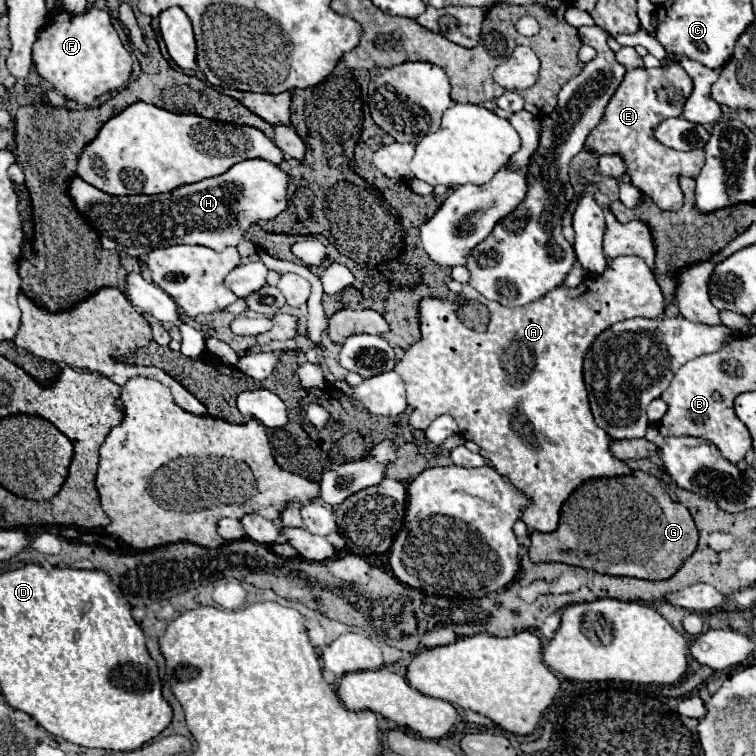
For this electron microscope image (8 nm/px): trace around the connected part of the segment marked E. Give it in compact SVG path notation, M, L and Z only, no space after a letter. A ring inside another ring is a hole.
M680 64L660 66L660 68L634 68L628 70L622 84L610 98L604 118L588 134L584 150L596 156L620 154L626 164L626 176L640 192L648 194L658 208L662 210L680 210L682 208L682 190L678 188L678 178L688 176L696 178L704 164L704 151L694 149L678 151L656 142L652 134L652 112L668 118L680 116L686 98L692 92L692 80Z

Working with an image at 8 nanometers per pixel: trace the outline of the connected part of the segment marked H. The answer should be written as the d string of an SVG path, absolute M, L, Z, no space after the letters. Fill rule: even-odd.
M244 160L220 176L152 196L110 196L80 176L72 176L68 196L84 220L88 222L90 218L90 226L104 248L144 258L152 250L172 244L200 244L216 252L222 252L226 246L238 246L252 224L272 220L286 210L286 188L288 176L280 166L266 160Z

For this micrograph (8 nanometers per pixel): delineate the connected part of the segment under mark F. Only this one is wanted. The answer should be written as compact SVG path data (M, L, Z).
M88 6L80 16L68 12L54 14L52 22L38 34L32 60L44 80L78 104L92 104L98 96L122 88L132 72L132 56L112 26L110 14L96 6Z

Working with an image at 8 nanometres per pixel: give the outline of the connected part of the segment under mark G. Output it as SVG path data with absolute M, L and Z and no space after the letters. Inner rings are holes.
M632 468L632 472L630 472L628 476L612 476L612 478L586 480L582 486L578 486L578 488L570 494L570 498L562 504L558 528L556 528L554 532L548 532L548 534L542 534L542 532L536 532L536 530L532 532L530 560L532 560L532 562L564 562L564 564L570 564L570 566L582 566L582 568L588 568L588 570L594 570L594 572L600 572L600 574L608 574L608 576L614 574L614 576L636 576L636 578L644 578L644 580L666 580L666 578L670 578L670 576L684 564L684 560L696 550L696 544L698 544L698 530L696 530L696 524L694 524L694 520L692 520L688 508L686 508L684 504L680 504L680 502L670 500L670 496L664 492L664 488L660 486L660 482L658 482L654 476L650 476L650 474L646 474L646 472L638 470L638 468ZM568 508L570 508L572 514L578 514L578 520L574 522L576 530L574 530L574 526L568 526ZM580 538L592 538L592 540L594 540L594 552L592 552L592 550L586 550L584 544L590 544L590 542L588 542L588 540L586 540L586 542L580 542Z

